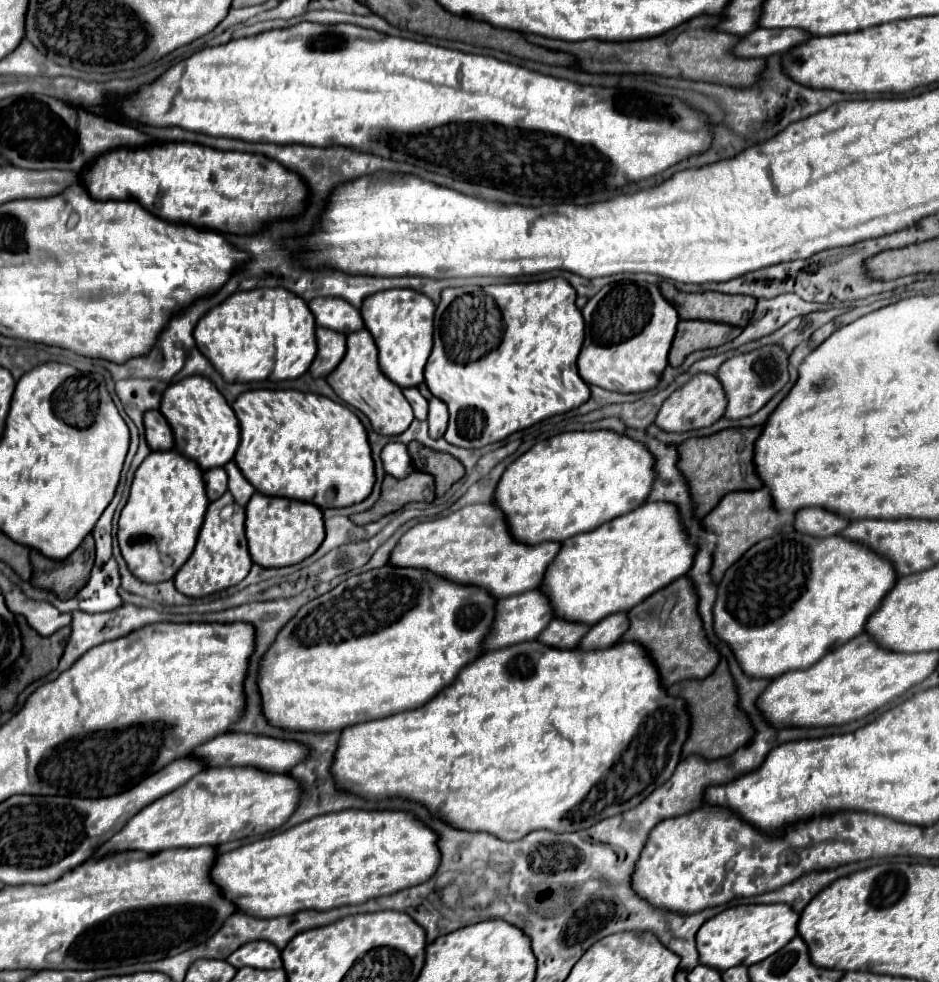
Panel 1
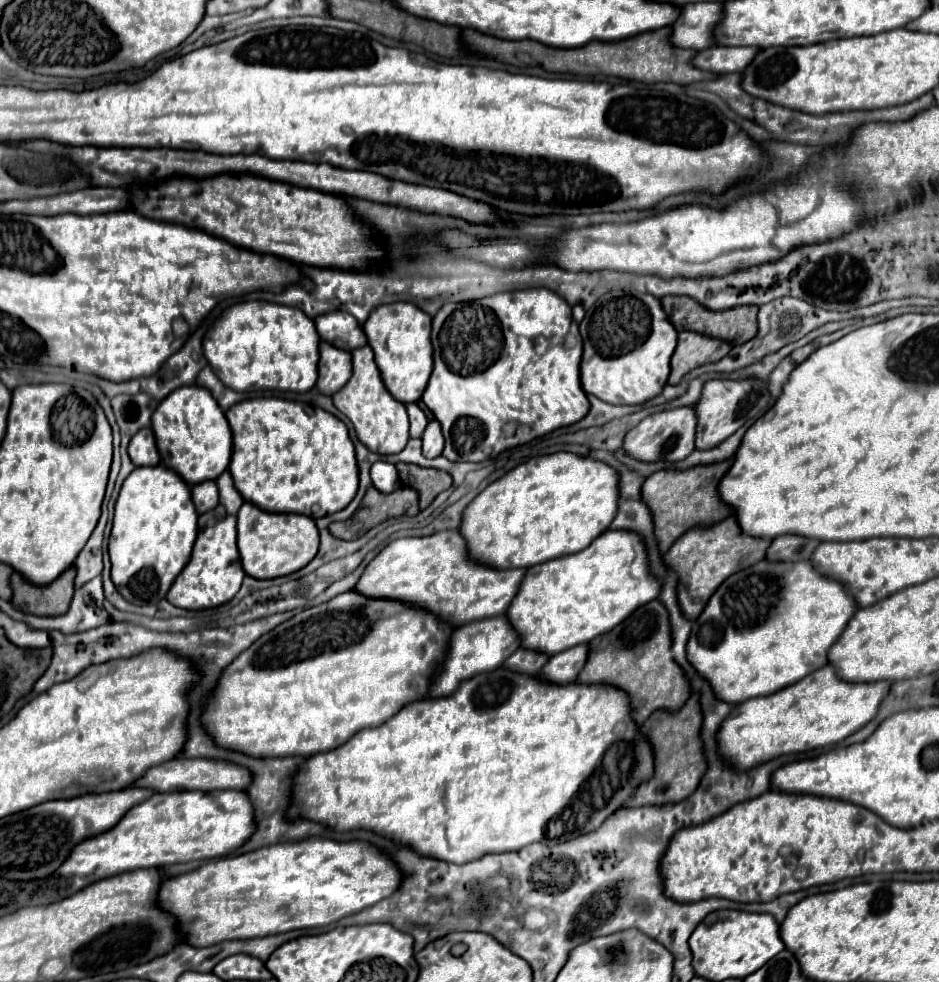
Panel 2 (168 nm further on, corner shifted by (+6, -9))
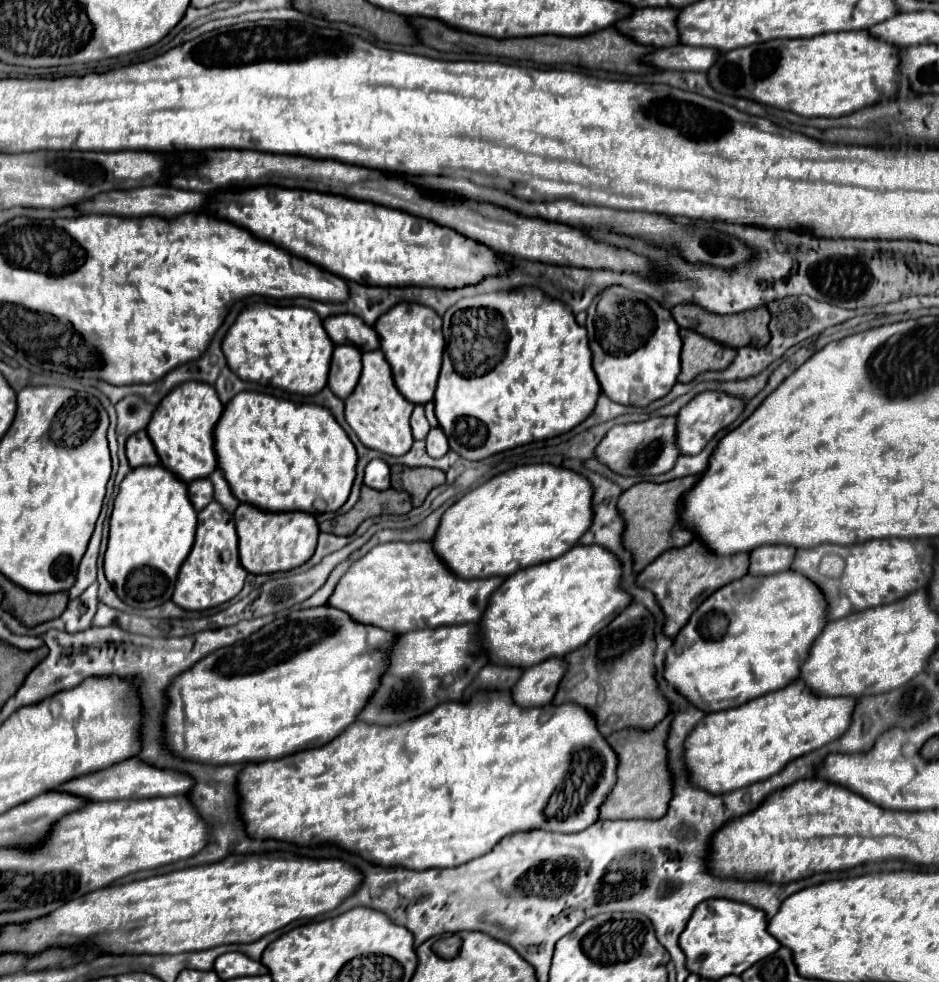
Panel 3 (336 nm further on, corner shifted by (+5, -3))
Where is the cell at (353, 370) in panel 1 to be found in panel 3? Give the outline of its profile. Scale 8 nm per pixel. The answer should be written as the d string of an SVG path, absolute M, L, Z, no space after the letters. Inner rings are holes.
M381 350L365 352L361 380L353 390L353 394L345 400L345 418L349 426L355 430L357 438L371 450L379 450L391 456L403 456L405 452L411 450L413 444L411 426L409 426L413 408L415 406L409 400L405 400L403 394L397 390L385 354Z

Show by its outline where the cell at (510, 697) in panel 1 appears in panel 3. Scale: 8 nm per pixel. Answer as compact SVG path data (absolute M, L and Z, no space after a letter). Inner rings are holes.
M477 692L469 704L461 702L445 702L419 716L411 724L399 724L389 728L377 728L373 724L357 724L353 722L349 728L341 732L335 740L321 748L303 750L279 760L267 760L257 764L247 764L237 774L237 796L241 802L237 804L237 814L243 820L245 832L257 840L279 840L291 842L297 846L339 846L351 854L359 854L363 860L383 866L383 868L407 868L407 870L429 870L429 868L455 868L467 864L473 858L487 854L501 838L521 832L521 830L551 830L551 832L581 832L597 822L597 808L601 800L609 794L613 786L617 770L617 756L605 744L605 738L597 732L597 726L585 712L573 708L573 704L565 704L561 708L543 706L543 708L519 708L513 704L509 692Z

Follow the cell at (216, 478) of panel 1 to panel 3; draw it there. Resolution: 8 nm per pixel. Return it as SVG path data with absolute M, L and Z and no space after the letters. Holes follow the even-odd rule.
M209 478L189 482L187 490L189 490L189 500L197 512L203 510L213 500L213 484Z

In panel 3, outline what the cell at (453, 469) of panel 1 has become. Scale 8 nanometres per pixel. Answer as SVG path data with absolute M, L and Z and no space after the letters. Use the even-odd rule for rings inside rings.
M401 464L391 466L391 486L393 486L395 490L407 492L407 494L411 496L411 500L413 500L413 506L421 506L423 500L425 500L425 496L427 496L435 486L441 486L441 484L445 484L445 474L443 474L441 470L437 470L437 468L405 468L405 466L401 466Z

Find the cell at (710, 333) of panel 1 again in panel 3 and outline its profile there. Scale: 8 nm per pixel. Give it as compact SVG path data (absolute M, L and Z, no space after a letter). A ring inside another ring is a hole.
M681 330L683 340L683 352L681 352L681 374L679 382L687 384L701 372L717 372L727 368L735 356L737 350L725 348L723 344L713 344L713 340L705 340L705 336L697 336L697 332L685 332Z

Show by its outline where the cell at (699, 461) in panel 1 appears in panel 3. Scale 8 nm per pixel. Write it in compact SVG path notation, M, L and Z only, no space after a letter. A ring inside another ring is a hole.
M687 476L687 478L663 482L663 484L639 482L619 496L617 510L625 522L621 542L633 556L633 570L635 572L641 572L659 554L673 550L673 548L687 546L693 540L693 534L689 530L685 530L679 522L679 508L681 508L679 500L681 500L683 492L689 490L697 482L697 478L699 476Z

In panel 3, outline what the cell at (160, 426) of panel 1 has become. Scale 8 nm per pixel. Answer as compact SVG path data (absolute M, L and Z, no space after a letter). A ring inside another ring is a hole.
M137 432L137 436L131 436L127 440L127 460L129 460L131 468L159 464L159 456L157 456L147 432Z

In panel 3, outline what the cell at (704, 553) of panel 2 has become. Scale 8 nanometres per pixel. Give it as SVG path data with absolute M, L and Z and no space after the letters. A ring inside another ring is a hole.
M693 540L685 548L675 548L673 552L663 552L653 564L649 564L649 568L645 568L637 576L637 584L641 588L647 588L653 592L657 604L661 606L661 610L665 614L663 634L667 638L673 638L687 624L689 616L695 612L695 608L705 598L709 598L715 590L723 588L725 584L745 576L747 568L749 568L749 554L717 556L717 554L709 552L699 540ZM651 582L659 584L659 586L651 586Z

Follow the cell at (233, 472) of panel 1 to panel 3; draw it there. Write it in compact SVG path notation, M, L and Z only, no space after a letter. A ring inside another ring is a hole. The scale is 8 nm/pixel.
M215 470L209 478L211 478L213 488L215 488L215 502L219 502L219 504L229 512L229 514L233 514L235 508L239 506L239 500L231 494L229 484L227 484L227 480L223 478L223 474L221 474L219 470Z

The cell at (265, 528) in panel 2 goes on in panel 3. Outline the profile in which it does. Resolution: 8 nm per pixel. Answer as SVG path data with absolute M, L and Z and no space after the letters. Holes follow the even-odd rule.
M239 504L233 512L239 536L239 560L251 574L285 572L305 564L315 552L319 526L307 512L265 512L251 504Z

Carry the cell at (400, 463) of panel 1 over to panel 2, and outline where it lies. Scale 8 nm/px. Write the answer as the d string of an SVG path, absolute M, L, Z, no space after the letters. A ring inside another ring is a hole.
M374 462L372 470L370 470L370 478L372 484L380 490L380 492L394 492L396 488L400 488L400 478L398 478L398 470L394 464L390 462Z

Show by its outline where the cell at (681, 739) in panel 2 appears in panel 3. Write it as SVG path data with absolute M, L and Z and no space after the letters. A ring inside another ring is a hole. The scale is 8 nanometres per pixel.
M667 716L649 732L637 732L629 728L607 736L607 744L617 754L617 780L599 808L599 820L657 820L665 816L673 796L665 752L669 718L671 716Z

